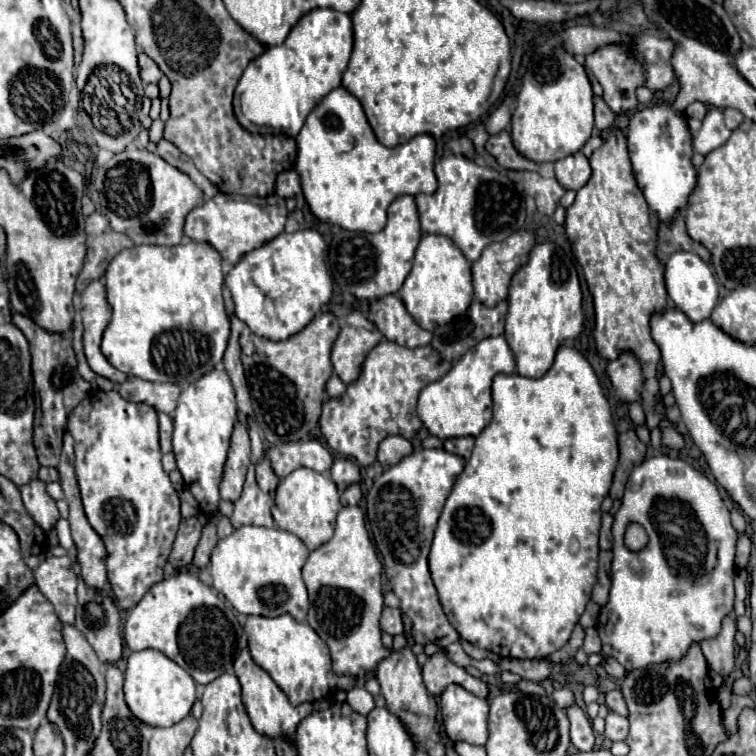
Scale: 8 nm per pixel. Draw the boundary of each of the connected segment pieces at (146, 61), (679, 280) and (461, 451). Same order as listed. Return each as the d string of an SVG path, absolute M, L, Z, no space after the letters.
M146 53L138 55L138 63L140 63L140 77L142 77L144 83L158 83L160 81L162 71L158 69L158 65Z
M676 251L668 263L666 263L666 273L664 273L664 279L666 279L666 291L668 291L668 297L672 299L672 303L684 311L688 315L690 321L698 323L698 321L704 321L710 317L712 309L716 307L718 303L718 285L714 281L714 275L708 267L708 263L704 263L696 253L688 253L688 251Z
M458 437L454 439L454 453L468 459L474 449L474 437Z

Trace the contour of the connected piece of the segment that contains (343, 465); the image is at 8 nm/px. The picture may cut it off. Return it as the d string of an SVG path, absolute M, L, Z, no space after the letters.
M336 457L332 467L330 467L330 477L336 483L338 491L342 493L348 485L360 481L360 467L354 461L350 461L350 459Z

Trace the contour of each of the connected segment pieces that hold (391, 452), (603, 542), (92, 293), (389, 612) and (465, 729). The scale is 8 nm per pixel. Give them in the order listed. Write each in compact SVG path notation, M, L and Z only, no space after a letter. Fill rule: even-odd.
M392 435L386 437L380 447L378 447L378 461L382 463L384 469L396 465L396 461L400 461L400 457L406 457L408 453L412 453L412 445L408 439L400 437L400 435Z
M604 513L602 515L602 529L600 529L600 549L610 549L612 547L612 515Z
M92 281L80 295L80 317L84 323L84 353L90 369L96 375L110 379L112 383L124 383L126 373L114 369L100 351L102 333L110 321L110 305L106 301L106 289L100 281Z
M384 607L382 617L380 617L380 629L390 633L390 635L400 635L404 633L404 625L402 625L402 617L400 617L400 609L390 609Z
M448 685L439 697L439 711L444 719L446 733L452 741L466 741L472 745L484 745L488 741L488 701L468 693L460 685Z

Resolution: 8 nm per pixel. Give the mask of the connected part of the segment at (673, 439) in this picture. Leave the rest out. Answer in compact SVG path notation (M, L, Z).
M662 419L660 427L662 427L662 433L664 433L664 445L674 447L674 449L680 449L680 447L684 445L682 435L680 435L678 431L674 431L674 429L668 425L668 421L666 421L666 419Z

